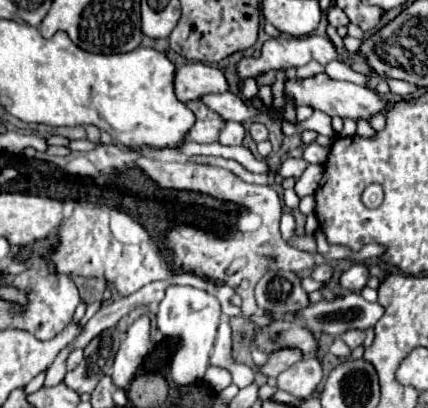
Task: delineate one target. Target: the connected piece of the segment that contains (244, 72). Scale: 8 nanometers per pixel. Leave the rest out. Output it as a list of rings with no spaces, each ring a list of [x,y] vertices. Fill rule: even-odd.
[[[307,35],[301,39],[295,37],[275,37],[269,39],[259,57],[243,57],[239,63],[239,77],[255,77],[269,69],[289,69],[301,67],[311,59],[319,63],[329,63],[335,59],[335,47],[331,41],[319,35]]]

